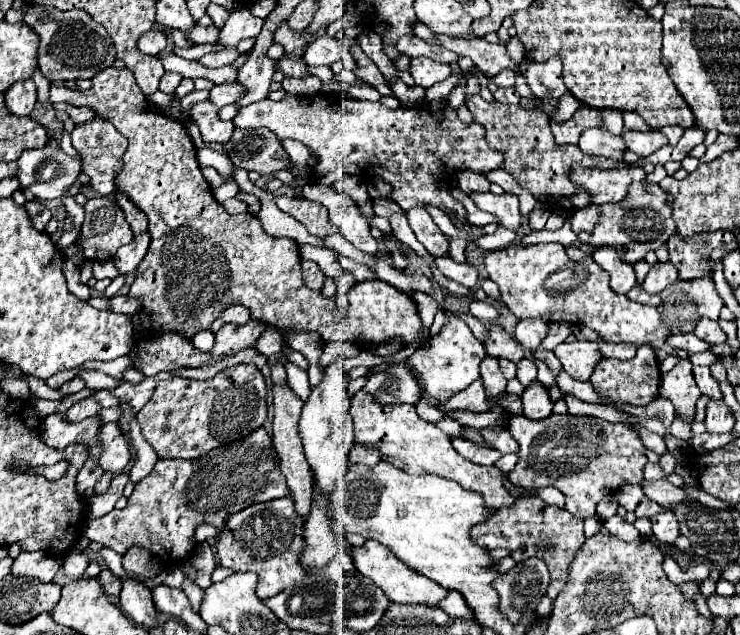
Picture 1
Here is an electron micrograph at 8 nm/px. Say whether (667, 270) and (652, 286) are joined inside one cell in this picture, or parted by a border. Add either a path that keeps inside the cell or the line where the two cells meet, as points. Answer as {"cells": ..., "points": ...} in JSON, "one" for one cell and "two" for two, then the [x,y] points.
{"cells":"one","points":[[661,281]]}

